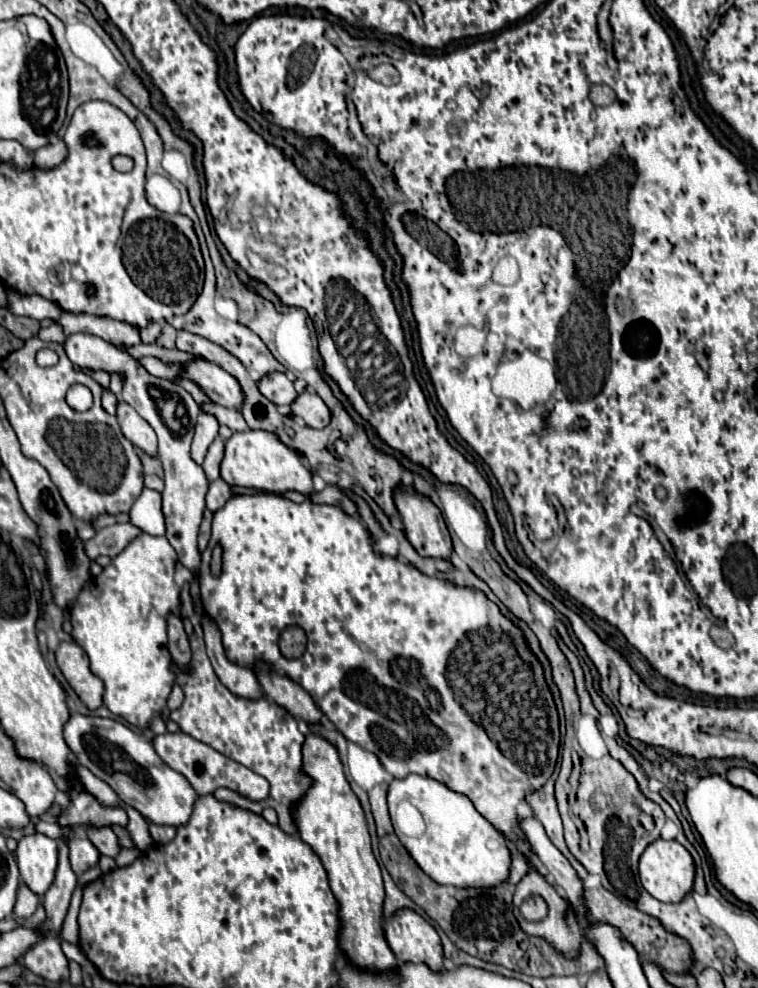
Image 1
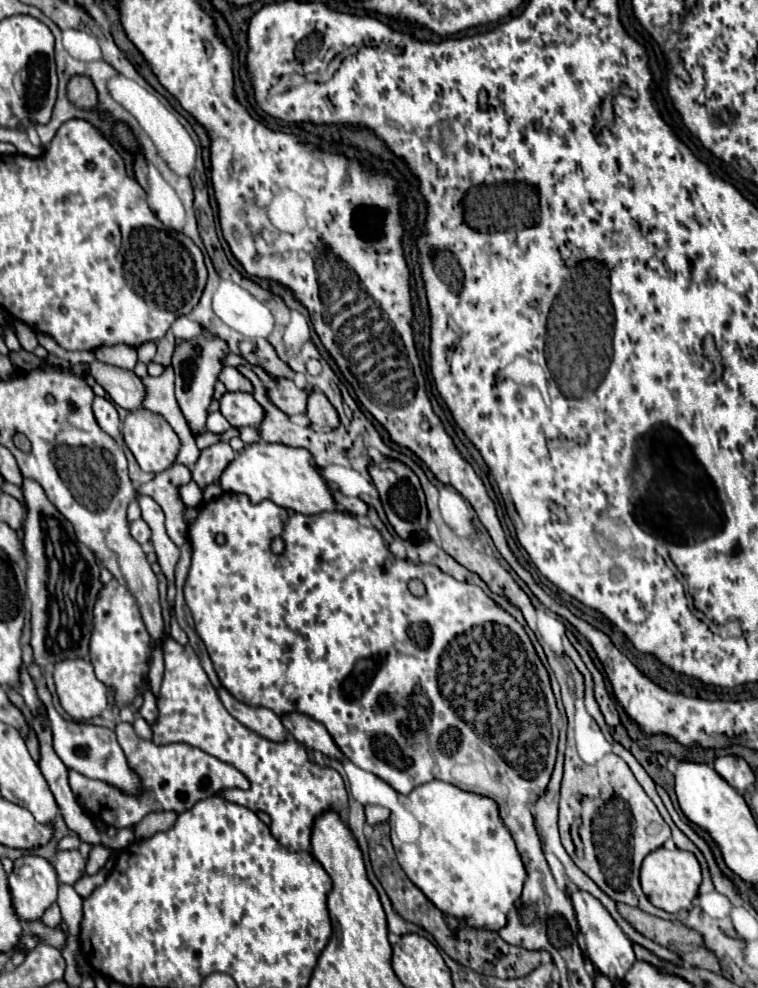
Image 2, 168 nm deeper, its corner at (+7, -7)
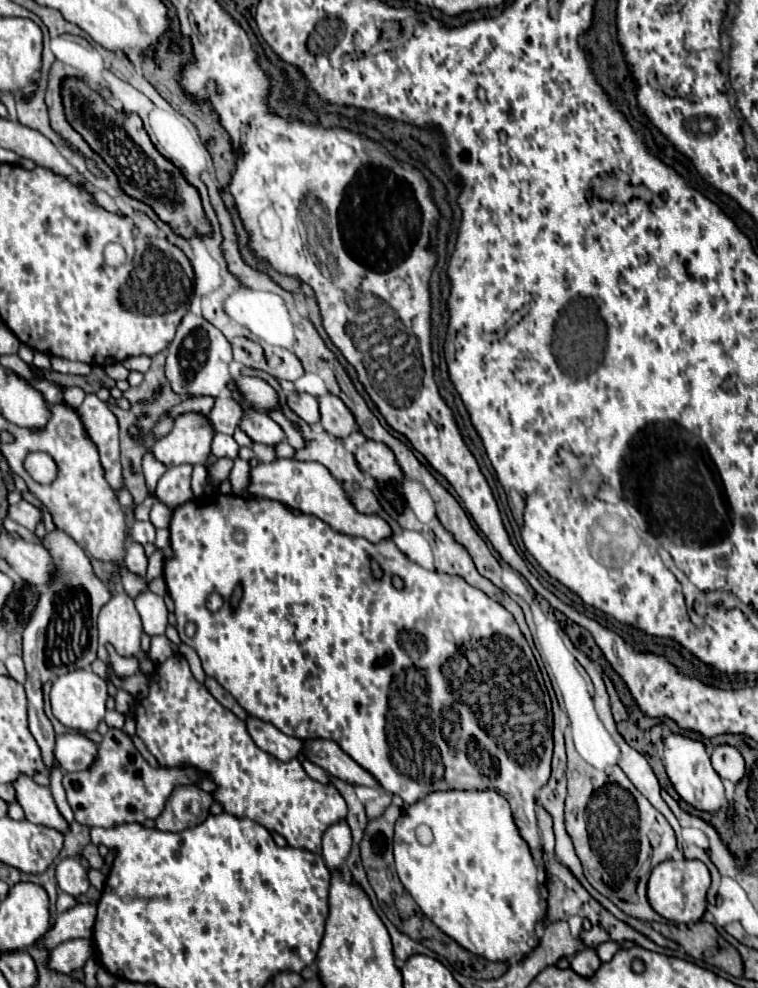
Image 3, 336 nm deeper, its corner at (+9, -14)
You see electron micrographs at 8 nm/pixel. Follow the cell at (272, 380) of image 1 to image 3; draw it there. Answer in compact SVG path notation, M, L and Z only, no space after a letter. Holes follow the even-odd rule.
M290 393L286 397L286 405L306 423L318 423L320 415L318 415L318 399L308 395L308 393Z

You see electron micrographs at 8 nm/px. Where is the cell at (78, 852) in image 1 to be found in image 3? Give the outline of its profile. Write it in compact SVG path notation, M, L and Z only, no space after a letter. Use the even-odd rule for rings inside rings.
M66 857L56 865L56 881L64 893L74 895L74 897L84 895L90 887L90 881L86 877L86 869L74 857Z

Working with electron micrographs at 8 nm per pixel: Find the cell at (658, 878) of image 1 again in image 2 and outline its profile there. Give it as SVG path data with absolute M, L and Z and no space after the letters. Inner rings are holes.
M658 848L652 854L648 854L642 862L642 872L640 872L640 882L646 898L666 910L666 912L680 912L680 910L690 910L692 900L698 894L698 886L702 882L702 868L700 862L692 852L686 850L668 850L668 848Z

